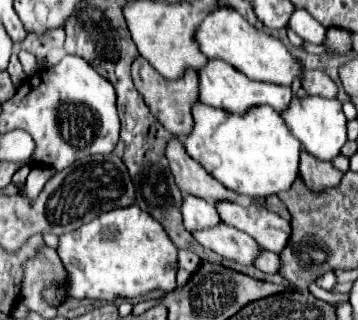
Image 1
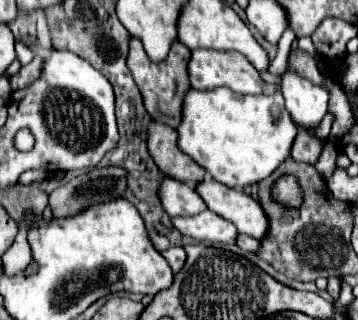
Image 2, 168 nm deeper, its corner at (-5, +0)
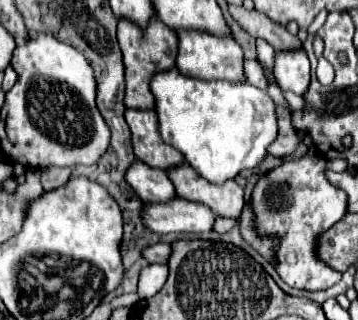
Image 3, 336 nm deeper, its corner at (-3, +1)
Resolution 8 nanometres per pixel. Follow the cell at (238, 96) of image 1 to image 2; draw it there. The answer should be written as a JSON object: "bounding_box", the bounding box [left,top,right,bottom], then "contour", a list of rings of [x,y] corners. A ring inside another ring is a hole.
{"bounding_box":[189,48,277,94],"contour":[[[205,48],[191,52],[189,82],[191,88],[195,90],[213,90],[219,86],[227,86],[237,94],[273,94],[277,88],[275,84],[265,84],[259,78],[257,68],[253,68],[253,64],[239,52],[221,52],[221,50],[205,50]]]}

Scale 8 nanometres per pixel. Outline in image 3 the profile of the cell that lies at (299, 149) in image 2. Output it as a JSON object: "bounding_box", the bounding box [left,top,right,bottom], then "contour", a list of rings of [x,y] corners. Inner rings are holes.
{"bounding_box":[271,107,301,157],"contour":[[[279,107],[279,139],[271,145],[271,155],[285,157],[293,153],[301,145],[301,137],[295,133],[295,127],[291,123],[291,113]]]}

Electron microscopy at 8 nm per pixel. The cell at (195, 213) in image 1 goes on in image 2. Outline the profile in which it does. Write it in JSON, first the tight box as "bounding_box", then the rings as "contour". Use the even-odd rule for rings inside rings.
{"bounding_box":[161,176,207,216],"contour":[[[169,176],[161,178],[161,206],[169,216],[195,216],[203,210],[207,210],[201,196],[197,196],[195,188],[191,184],[171,180]]]}

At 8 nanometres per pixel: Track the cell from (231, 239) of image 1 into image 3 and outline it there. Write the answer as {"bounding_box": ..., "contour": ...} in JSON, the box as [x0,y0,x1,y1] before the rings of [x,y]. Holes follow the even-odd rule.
{"bounding_box":[145,199,215,233],"contour":[[[173,199],[171,203],[147,203],[145,207],[145,225],[155,233],[205,233],[211,231],[215,223],[215,213],[201,203],[193,203],[187,199]]]}

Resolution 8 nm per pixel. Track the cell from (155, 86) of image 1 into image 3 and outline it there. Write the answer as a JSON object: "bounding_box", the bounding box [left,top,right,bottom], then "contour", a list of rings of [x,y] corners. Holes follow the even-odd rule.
{"bounding_box":[117,19,179,109],"contour":[[[151,19],[147,31],[139,31],[131,21],[119,21],[117,39],[123,51],[125,63],[125,105],[131,109],[155,109],[155,95],[151,93],[151,79],[157,73],[169,71],[175,67],[175,59],[179,53],[179,37],[159,19]]]}

